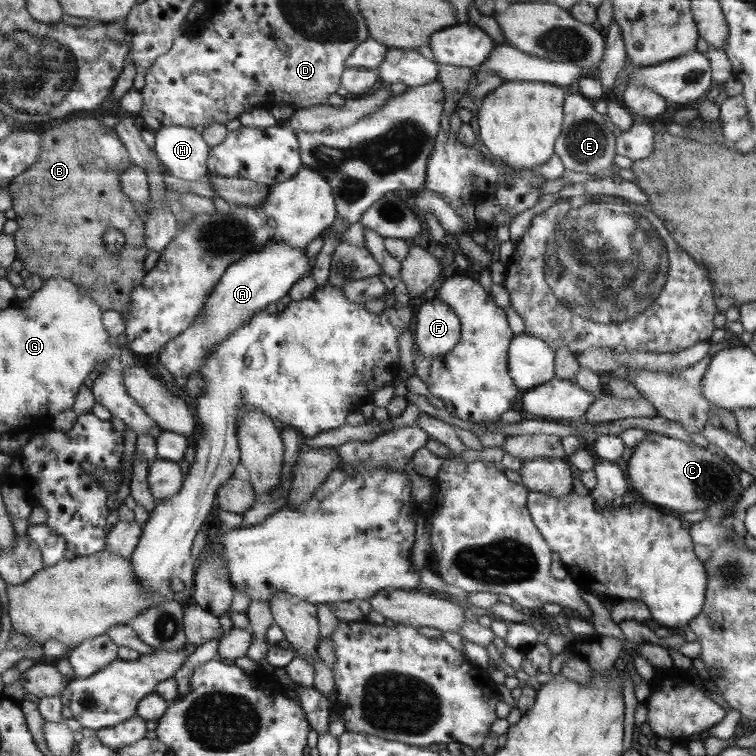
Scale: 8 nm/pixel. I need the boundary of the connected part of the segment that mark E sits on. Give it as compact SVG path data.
M572 91L564 102L564 126L562 138L555 142L554 152L558 154L567 170L594 175L600 170L611 168L616 156L616 137L606 126L604 116L594 109L594 101L580 92Z

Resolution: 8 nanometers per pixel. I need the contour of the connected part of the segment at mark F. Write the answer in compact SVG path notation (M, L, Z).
M435 297L420 306L413 335L416 348L424 357L446 356L461 342L461 319L449 303Z

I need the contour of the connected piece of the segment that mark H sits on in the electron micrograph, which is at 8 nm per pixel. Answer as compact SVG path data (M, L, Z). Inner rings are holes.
M168 126L154 134L153 150L166 167L166 173L180 180L207 178L210 146L204 136L184 126Z

